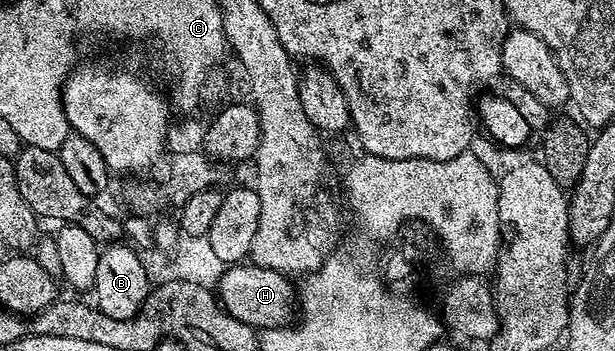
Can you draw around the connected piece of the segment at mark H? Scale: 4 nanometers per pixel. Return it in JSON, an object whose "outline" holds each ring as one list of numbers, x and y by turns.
{"outline":[[250,261,226,268,217,286,217,298,237,321,256,329,288,326,297,315,296,284,284,272,257,267]]}

